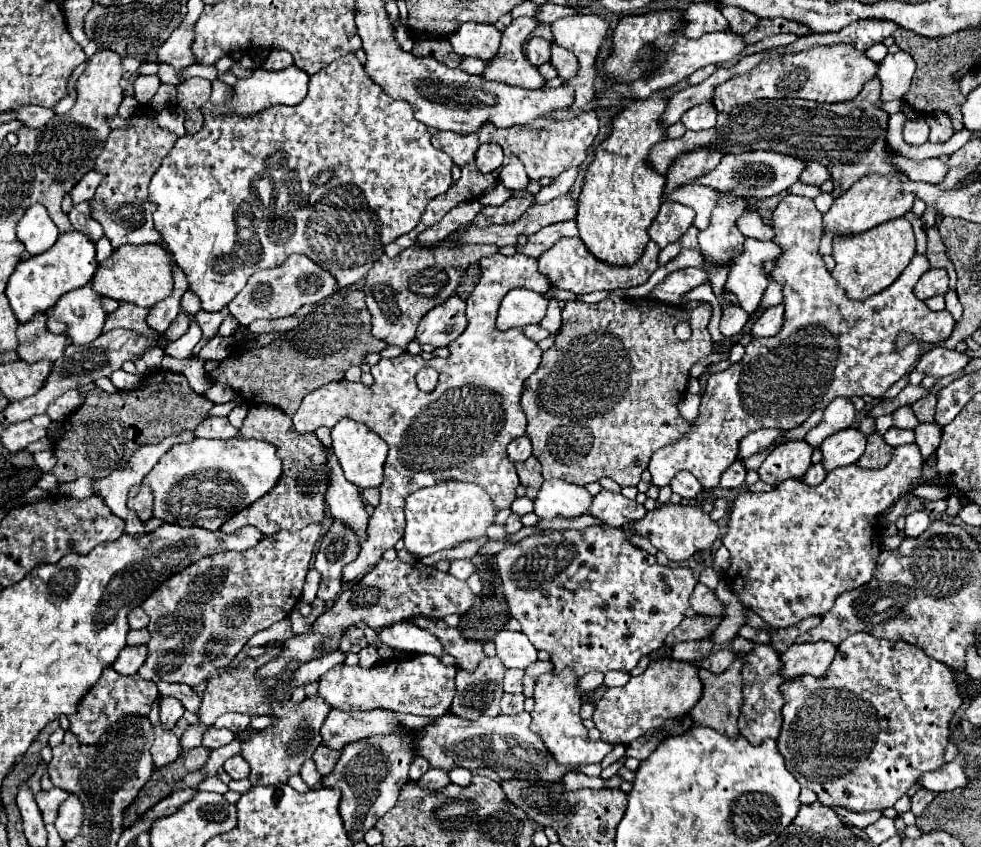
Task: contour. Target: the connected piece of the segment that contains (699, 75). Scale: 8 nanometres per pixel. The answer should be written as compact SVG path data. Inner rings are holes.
M707 65L707 67L701 67L701 69L697 69L691 77L689 77L689 85L699 85L701 81L705 81L709 75L713 75L717 71L717 65Z

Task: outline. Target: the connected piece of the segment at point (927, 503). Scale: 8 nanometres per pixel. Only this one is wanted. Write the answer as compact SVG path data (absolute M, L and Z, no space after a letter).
M928 499L923 500L923 508L928 512L928 514L941 515L945 512L947 506L947 500L931 501Z

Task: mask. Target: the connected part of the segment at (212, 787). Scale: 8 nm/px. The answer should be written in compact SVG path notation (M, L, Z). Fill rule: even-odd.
M209 777L209 779L201 781L197 789L199 791L217 791L217 793L227 793L229 791L229 787L221 779L217 779L217 777Z

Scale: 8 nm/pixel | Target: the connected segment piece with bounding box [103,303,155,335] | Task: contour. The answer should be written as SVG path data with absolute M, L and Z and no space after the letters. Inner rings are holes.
M121 303L117 311L107 315L107 323L105 323L103 331L111 331L111 329L117 329L117 327L123 327L123 329L137 331L141 335L155 333L145 323L145 313L147 313L147 309L143 309L143 307L137 307L133 303Z

